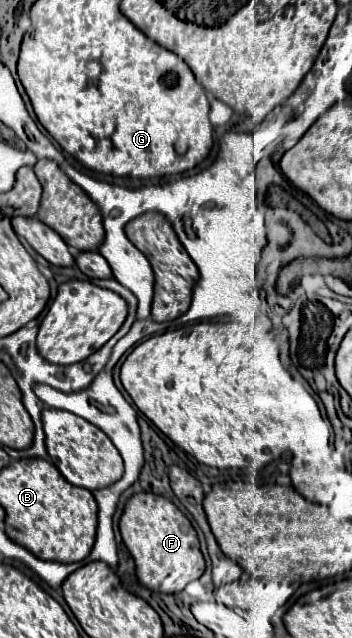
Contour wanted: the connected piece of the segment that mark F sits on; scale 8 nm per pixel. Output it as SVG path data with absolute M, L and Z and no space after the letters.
M132 495L120 517L120 533L128 551L134 557L138 581L152 591L178 593L190 581L198 579L204 573L206 563L192 523L172 501L162 495Z

